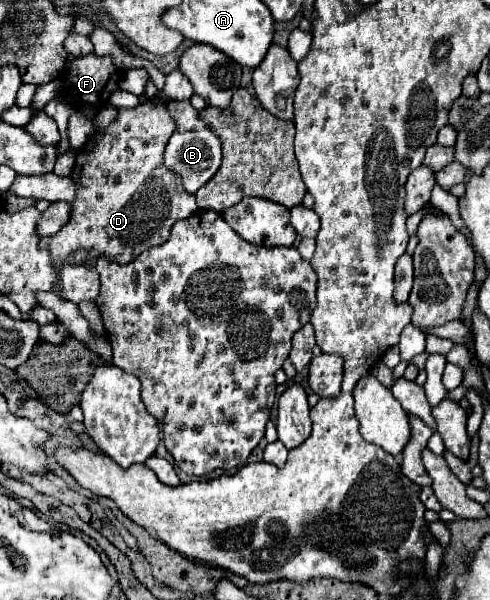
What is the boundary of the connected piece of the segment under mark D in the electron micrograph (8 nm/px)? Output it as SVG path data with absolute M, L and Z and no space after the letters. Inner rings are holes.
M150 98L136 108L118 108L116 120L102 130L96 130L90 138L100 140L88 140L78 152L76 152L76 166L72 172L72 180L76 182L76 206L72 212L70 222L52 238L46 238L40 242L42 248L50 248L52 260L60 260L62 268L58 272L58 288L62 290L64 300L70 300L74 304L80 304L84 300L94 302L100 292L100 280L88 266L72 266L66 264L66 256L78 248L90 250L90 256L110 256L116 262L132 262L138 258L144 250L152 246L160 246L170 238L170 230L174 222L190 218L198 212L196 196L188 194L182 186L182 178L174 172L170 172L164 166L164 150L174 134L176 120L168 114L166 102L158 98Z

